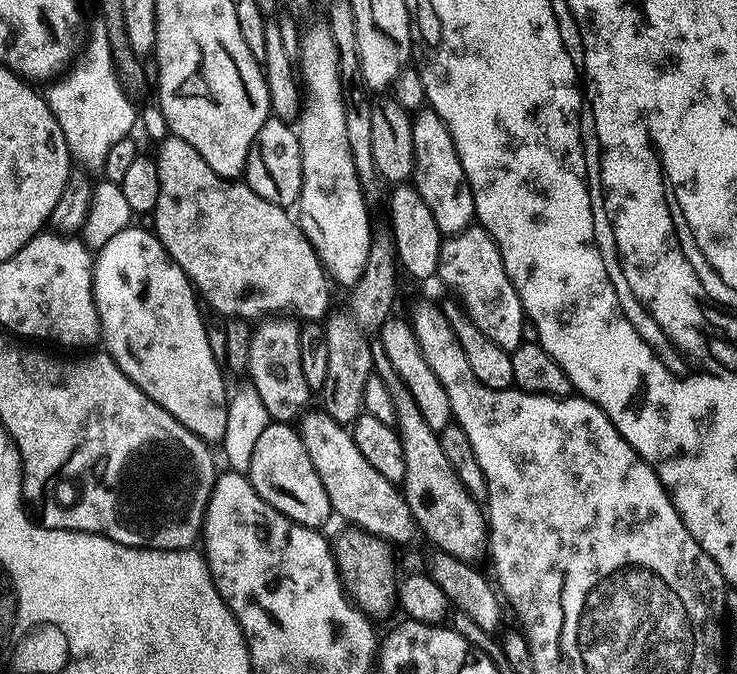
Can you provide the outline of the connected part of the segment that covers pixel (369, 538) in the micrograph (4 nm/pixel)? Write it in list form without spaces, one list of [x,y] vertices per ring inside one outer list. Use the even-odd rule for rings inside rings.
[[[357,526],[345,527],[345,532],[334,540],[334,559],[340,583],[350,597],[353,605],[365,616],[388,616],[398,604],[398,575],[396,576],[396,560],[392,557],[393,545],[380,535],[365,532]]]

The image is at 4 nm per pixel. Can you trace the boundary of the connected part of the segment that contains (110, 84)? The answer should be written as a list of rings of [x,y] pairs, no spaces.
[[[96,34],[93,38],[88,61],[64,79],[59,79],[58,84],[46,92],[48,105],[66,139],[69,159],[85,171],[99,173],[104,169],[110,146],[127,139],[138,120],[137,105],[128,100],[119,86],[110,46],[103,34]]]

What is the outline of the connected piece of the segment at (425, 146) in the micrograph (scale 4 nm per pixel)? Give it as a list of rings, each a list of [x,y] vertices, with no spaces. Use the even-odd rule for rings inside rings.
[[[430,106],[419,109],[412,116],[412,133],[414,134],[414,166],[411,183],[422,200],[430,208],[437,229],[442,234],[461,232],[473,223],[476,207],[468,181],[464,178],[462,162],[458,158],[458,150],[454,150],[454,138],[450,138],[450,130],[446,130],[446,122],[438,117]]]

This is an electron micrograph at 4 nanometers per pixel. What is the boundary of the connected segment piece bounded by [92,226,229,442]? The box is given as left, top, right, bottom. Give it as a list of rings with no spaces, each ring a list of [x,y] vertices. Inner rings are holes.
[[[129,226],[114,234],[114,238],[110,238],[104,249],[94,256],[92,298],[100,319],[103,351],[120,365],[122,374],[126,374],[130,382],[137,384],[153,402],[182,422],[182,426],[189,428],[195,436],[205,442],[223,441],[229,393],[224,392],[222,366],[214,354],[210,354],[210,342],[204,329],[206,320],[200,317],[197,293],[187,274],[173,262],[159,238],[149,229],[147,232],[136,227]]]

